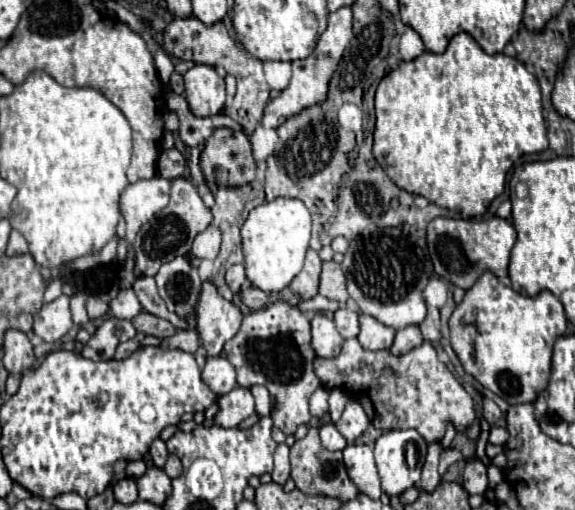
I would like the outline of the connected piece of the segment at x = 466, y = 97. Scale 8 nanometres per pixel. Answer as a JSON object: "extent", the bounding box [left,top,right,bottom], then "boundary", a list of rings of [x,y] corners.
{"extent":[373,33,549,217],"boundary":[[[459,33],[449,41],[449,47],[445,53],[437,55],[437,53],[429,53],[425,51],[423,55],[419,55],[417,59],[409,61],[409,63],[399,63],[389,75],[385,75],[377,87],[375,93],[375,111],[377,111],[377,125],[375,125],[375,145],[373,145],[373,155],[377,159],[377,163],[385,169],[385,173],[393,179],[393,183],[413,195],[423,195],[427,201],[439,205],[439,207],[447,207],[451,211],[461,213],[463,217],[481,217],[489,203],[499,197],[505,191],[505,179],[507,179],[507,171],[511,169],[511,165],[515,163],[515,159],[519,159],[525,153],[537,153],[537,151],[545,151],[549,147],[547,143],[547,127],[545,127],[545,119],[543,119],[543,107],[541,107],[541,89],[537,79],[529,73],[529,69],[515,57],[507,57],[503,53],[497,55],[487,55],[477,41],[469,35],[469,33]]]}

